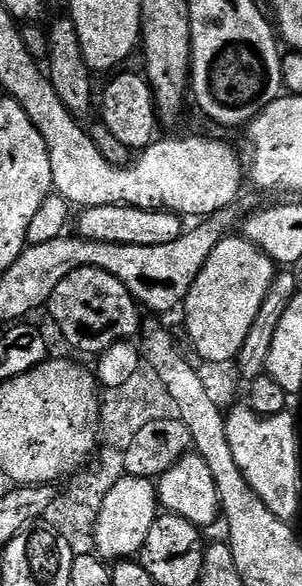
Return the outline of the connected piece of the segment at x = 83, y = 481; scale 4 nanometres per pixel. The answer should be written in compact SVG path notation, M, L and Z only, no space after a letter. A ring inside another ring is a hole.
M113 444L105 452L101 465L94 472L82 471L72 477L69 489L65 493L54 495L53 504L45 511L44 523L55 529L73 548L74 556L92 556L95 552L93 535L95 534L99 512L103 506L103 498L119 482L122 476L126 475L125 457L123 448ZM82 475L82 476L81 476Z

